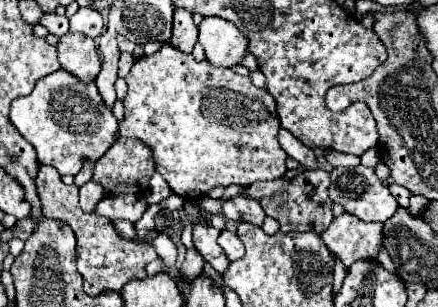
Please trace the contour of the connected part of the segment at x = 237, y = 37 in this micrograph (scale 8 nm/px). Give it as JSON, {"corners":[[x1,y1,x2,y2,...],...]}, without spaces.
{"corners":[[204,18,198,30,198,42,202,44,206,60,212,62,212,66,232,68,248,54,248,38,244,38,244,34,224,18]]}

